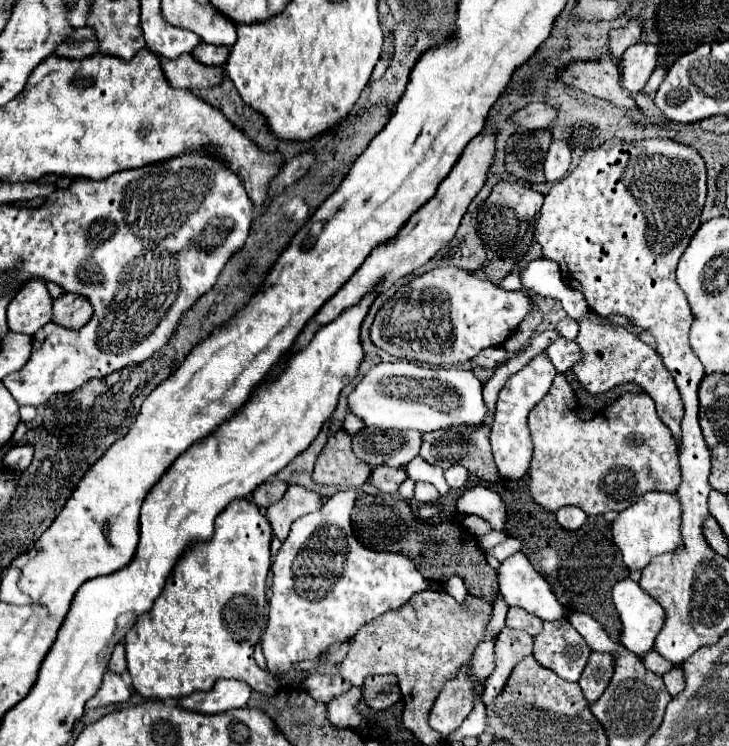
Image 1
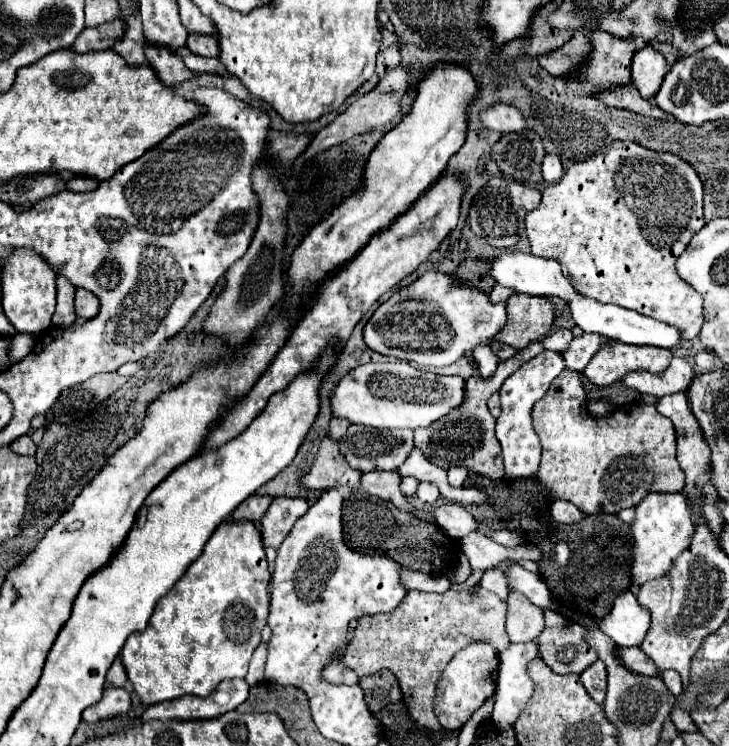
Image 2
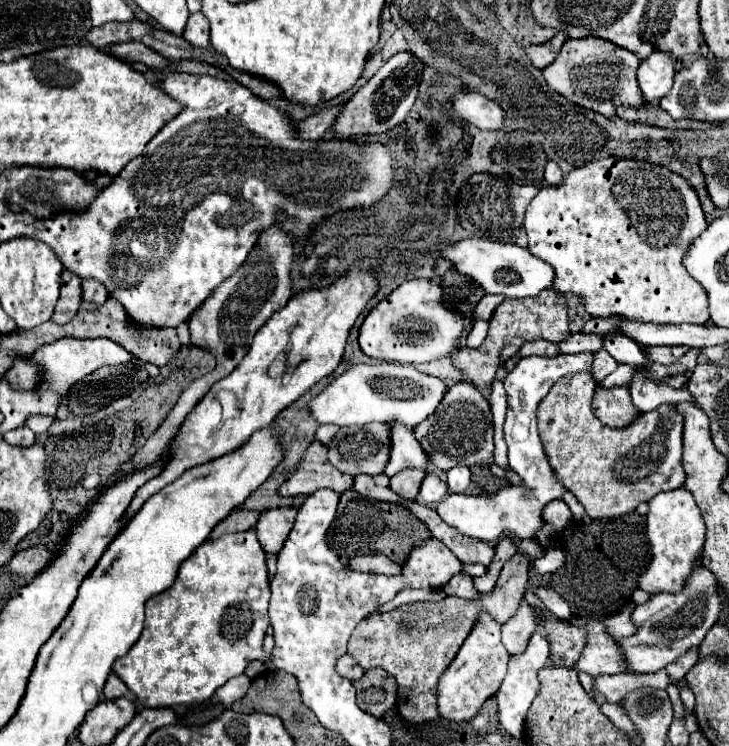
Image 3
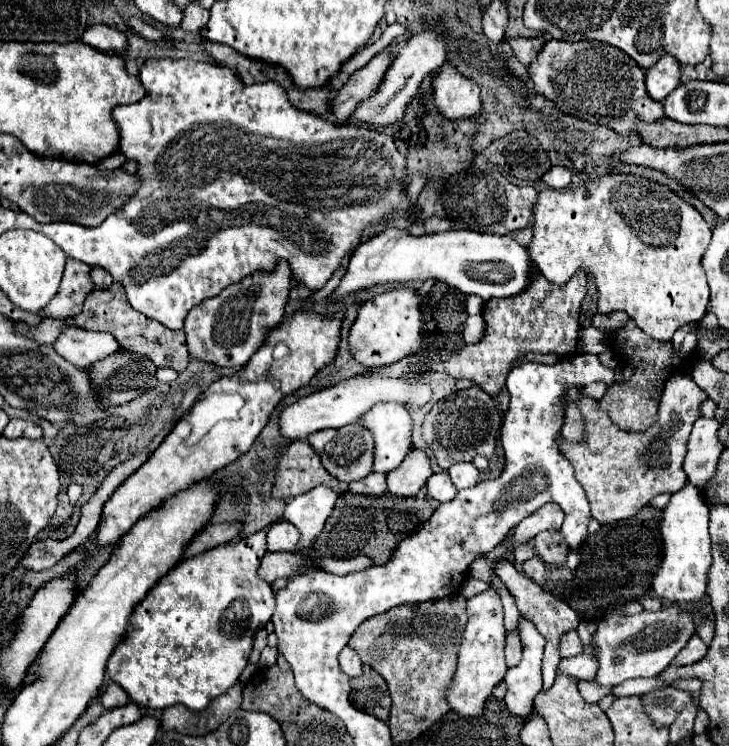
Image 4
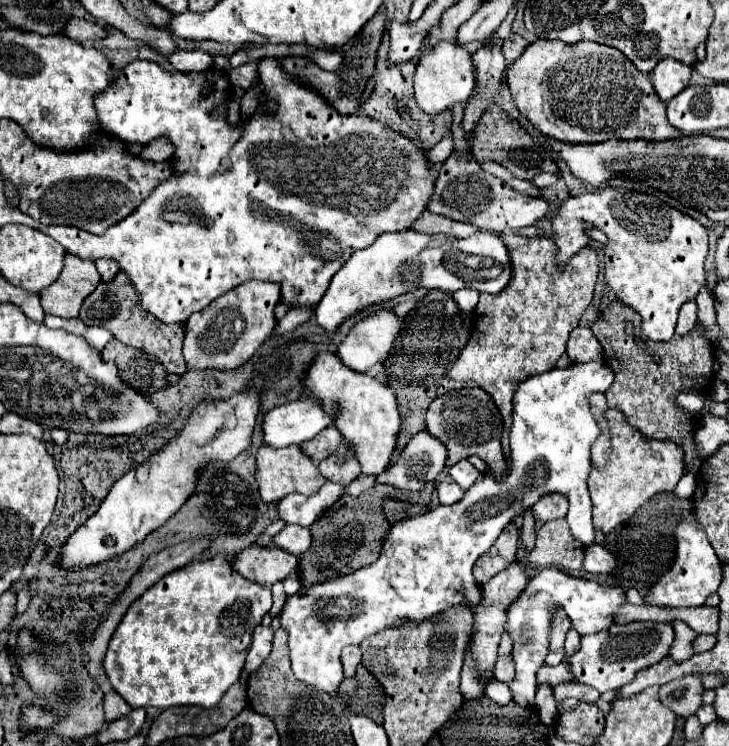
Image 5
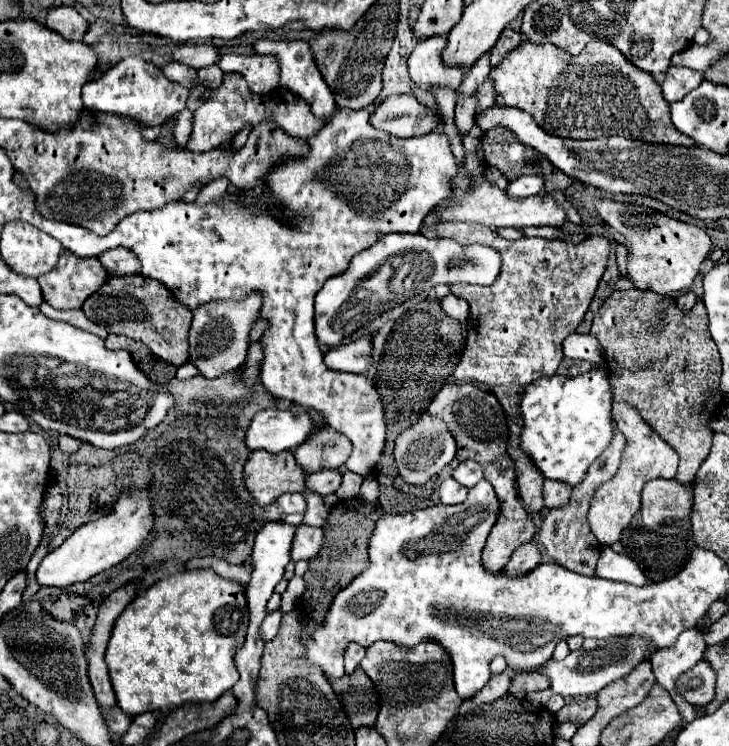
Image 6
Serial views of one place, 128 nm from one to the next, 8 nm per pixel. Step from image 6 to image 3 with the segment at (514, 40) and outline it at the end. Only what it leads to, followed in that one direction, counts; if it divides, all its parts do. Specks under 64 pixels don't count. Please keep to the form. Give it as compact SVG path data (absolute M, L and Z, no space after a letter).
M558 32L552 40L544 42L544 44L532 44L532 46L524 46L526 56L530 58L532 66L536 68L544 68L548 64L552 64L552 60L556 58L556 54L560 52L560 46L564 44L566 36L562 32Z

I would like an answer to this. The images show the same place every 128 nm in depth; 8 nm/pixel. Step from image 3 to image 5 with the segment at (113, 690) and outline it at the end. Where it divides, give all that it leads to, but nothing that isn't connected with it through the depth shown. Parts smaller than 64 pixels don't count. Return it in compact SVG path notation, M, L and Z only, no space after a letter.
M108 692L104 696L104 712L106 712L106 722L114 722L118 718L128 716L132 708L128 704L124 704L124 698L116 692Z

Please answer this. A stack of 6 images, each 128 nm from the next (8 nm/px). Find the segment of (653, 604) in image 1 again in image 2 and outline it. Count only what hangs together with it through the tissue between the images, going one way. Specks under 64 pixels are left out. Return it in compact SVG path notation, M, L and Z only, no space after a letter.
M632 592L618 594L612 612L596 621L600 632L618 646L640 646L650 628L650 614L638 604Z

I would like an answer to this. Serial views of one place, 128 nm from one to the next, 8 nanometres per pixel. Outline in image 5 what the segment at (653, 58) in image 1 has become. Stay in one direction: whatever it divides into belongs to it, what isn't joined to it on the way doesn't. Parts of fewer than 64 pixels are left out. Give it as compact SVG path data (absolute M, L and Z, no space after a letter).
M666 58L652 70L650 80L652 80L654 90L660 96L660 100L668 102L678 92L682 92L686 86L690 86L690 76L692 76L690 66L680 64L678 60Z

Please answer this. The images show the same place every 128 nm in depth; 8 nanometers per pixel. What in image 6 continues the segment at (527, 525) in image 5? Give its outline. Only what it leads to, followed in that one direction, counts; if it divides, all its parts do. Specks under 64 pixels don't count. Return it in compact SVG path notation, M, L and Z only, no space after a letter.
M442 222L430 228L422 226L420 232L428 238L452 238L458 244L488 244L500 252L502 268L496 284L448 286L452 294L470 304L466 350L454 376L458 380L478 380L486 384L502 404L510 426L508 454L516 464L518 494L528 512L536 514L544 506L544 476L540 476L536 464L520 452L520 428L524 428L524 420L520 420L520 400L530 382L556 374L564 358L562 340L580 326L606 270L610 240L604 236L588 236L578 244L546 238L506 240L488 226L468 222Z

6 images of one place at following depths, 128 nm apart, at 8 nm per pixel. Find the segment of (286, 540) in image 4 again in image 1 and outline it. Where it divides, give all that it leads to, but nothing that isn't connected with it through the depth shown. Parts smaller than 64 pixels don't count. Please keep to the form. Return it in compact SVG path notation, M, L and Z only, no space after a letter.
M290 486L286 490L286 494L282 496L282 500L278 500L276 504L272 504L266 510L266 518L272 526L272 534L278 540L284 540L290 532L290 526L296 518L316 512L322 508L322 496L316 492L308 492L302 486Z

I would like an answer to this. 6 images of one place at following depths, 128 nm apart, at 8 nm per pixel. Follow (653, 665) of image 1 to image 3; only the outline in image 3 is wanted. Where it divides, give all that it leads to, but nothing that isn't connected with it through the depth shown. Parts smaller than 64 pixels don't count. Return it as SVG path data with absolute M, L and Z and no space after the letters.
M592 622L584 626L588 644L580 654L578 664L574 666L576 672L588 672L588 676L596 678L600 674L618 674L626 672L624 658L610 636L604 636L604 626L600 622Z

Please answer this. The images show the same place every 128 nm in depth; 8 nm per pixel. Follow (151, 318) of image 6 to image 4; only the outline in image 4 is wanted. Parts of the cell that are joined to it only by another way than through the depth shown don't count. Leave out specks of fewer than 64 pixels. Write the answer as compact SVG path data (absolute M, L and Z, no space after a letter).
M112 284L106 290L92 290L86 296L84 310L82 314L74 316L72 322L80 328L86 330L102 330L110 332L122 350L130 350L142 356L148 356L158 368L172 368L176 372L184 372L188 366L188 350L186 350L186 340L184 340L184 330L168 330L160 322L146 318L144 314L136 312L130 304L128 298L124 296L124 286L122 284Z

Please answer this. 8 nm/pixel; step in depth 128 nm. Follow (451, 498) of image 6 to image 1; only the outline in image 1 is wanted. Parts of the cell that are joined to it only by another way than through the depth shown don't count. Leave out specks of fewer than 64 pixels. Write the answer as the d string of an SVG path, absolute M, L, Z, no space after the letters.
M418 482L416 484L416 496L414 496L418 502L422 504L428 504L428 502L438 502L440 500L440 494L436 492L436 488L432 484L426 484L426 482Z

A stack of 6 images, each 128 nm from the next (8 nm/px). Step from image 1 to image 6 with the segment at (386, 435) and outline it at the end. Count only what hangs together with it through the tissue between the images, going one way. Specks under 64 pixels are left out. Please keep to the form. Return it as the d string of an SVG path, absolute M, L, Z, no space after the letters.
M320 470L306 476L306 488L320 496L336 492L338 486L340 486L340 470Z

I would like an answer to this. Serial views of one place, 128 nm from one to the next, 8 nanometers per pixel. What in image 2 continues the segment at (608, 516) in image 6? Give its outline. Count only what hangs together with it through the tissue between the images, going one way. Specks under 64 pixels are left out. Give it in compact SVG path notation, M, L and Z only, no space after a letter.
M566 368L552 382L544 398L534 404L532 420L542 444L542 462L536 476L546 488L556 492L556 498L572 502L588 516L600 512L616 514L624 508L638 506L650 492L682 492L685 486L685 474L676 460L676 432L672 428L672 420L660 416L654 406L646 404L626 404L616 408L606 420L594 418L586 408L586 390L578 370Z

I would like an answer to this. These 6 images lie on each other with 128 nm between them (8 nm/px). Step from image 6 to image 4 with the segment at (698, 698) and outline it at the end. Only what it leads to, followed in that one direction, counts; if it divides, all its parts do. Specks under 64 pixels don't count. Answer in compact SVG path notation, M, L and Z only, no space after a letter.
M666 686L662 690L654 690L642 696L644 710L650 714L656 726L670 726L692 700L694 698L690 692L678 690L674 686Z

